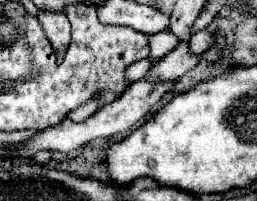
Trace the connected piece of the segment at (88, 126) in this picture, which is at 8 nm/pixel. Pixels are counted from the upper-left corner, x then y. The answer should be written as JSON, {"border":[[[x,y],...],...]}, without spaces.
{"border":[[[146,71],[146,75],[138,81],[134,81],[126,93],[122,97],[118,97],[114,103],[98,109],[92,117],[88,117],[82,123],[72,123],[70,119],[64,119],[60,125],[56,127],[48,127],[46,131],[42,131],[40,135],[18,143],[16,149],[20,149],[20,157],[32,157],[36,151],[48,149],[48,151],[62,151],[62,153],[72,153],[76,149],[80,149],[82,145],[98,139],[98,137],[112,137],[114,133],[120,131],[128,131],[130,127],[134,127],[150,109],[154,103],[158,103],[168,91],[172,91],[172,87],[176,85],[178,79],[160,79],[160,77],[152,77],[150,71]]]}

